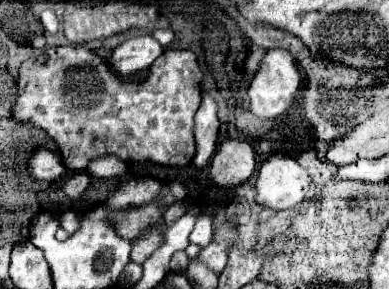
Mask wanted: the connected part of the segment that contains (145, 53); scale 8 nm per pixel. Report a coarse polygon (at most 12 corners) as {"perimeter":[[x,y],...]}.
{"perimeter":[[154,37],[126,39],[108,63],[118,75],[148,69],[164,47]]}

